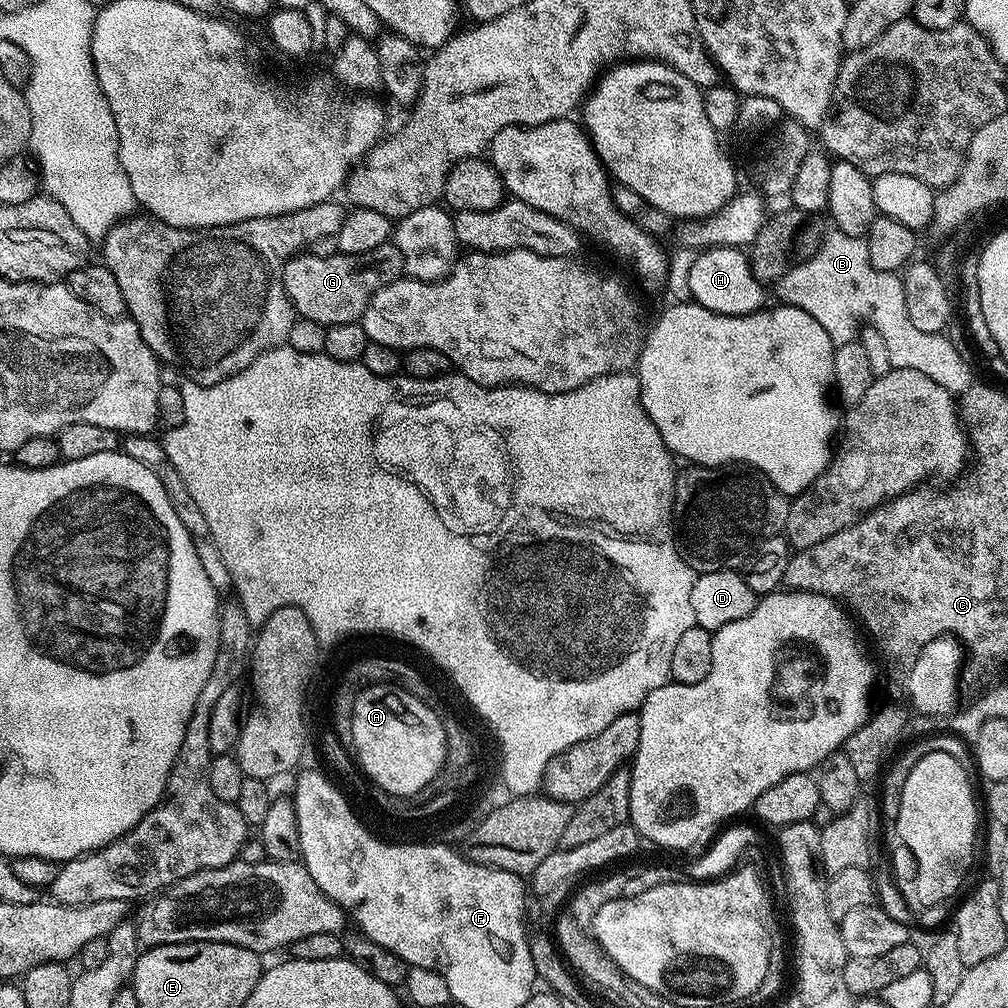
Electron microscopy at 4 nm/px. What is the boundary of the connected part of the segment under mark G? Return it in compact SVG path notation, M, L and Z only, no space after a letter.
M394 242L383 244L374 250L363 252L357 256L345 256L343 254L335 254L336 256L324 255L328 254L291 256L284 264L282 282L292 303L292 309L295 310L299 319L318 322L325 326L355 324L363 317L366 306L370 306L374 294L378 294L378 290L382 290L382 286L393 284L395 280L401 279L405 275L402 250L398 250L398 246Z

